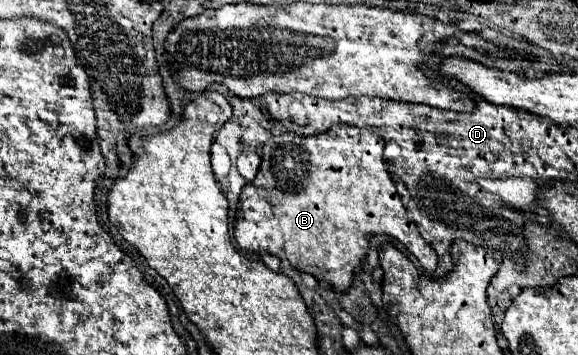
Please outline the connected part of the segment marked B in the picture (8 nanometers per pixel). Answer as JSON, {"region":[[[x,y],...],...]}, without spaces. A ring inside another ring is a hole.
{"region":[[[335,124],[329,132],[319,134],[319,136],[299,136],[299,134],[295,134],[295,132],[285,132],[285,134],[281,134],[281,136],[269,138],[269,140],[263,144],[261,166],[259,166],[259,172],[257,172],[255,180],[249,182],[249,184],[243,188],[241,196],[239,196],[239,210],[237,210],[237,222],[235,222],[235,240],[237,240],[239,248],[245,250],[245,252],[253,252],[253,254],[263,254],[263,252],[273,254],[273,256],[277,256],[277,258],[281,258],[281,260],[287,260],[295,270],[307,272],[307,274],[315,276],[317,280],[325,280],[325,282],[329,282],[329,284],[331,284],[335,290],[339,290],[339,292],[347,292],[347,288],[353,284],[353,278],[355,278],[357,270],[363,266],[363,260],[367,258],[367,252],[369,252],[369,240],[367,240],[367,238],[369,238],[369,236],[375,236],[375,234],[387,234],[387,236],[397,238],[405,248],[409,248],[409,252],[417,256],[417,260],[421,262],[421,266],[423,266],[427,272],[433,274],[433,272],[437,270],[437,266],[439,266],[437,254],[435,254],[435,250],[421,238],[421,234],[419,234],[415,222],[411,222],[411,220],[407,218],[407,210],[405,210],[405,206],[401,204],[401,198],[399,198],[399,194],[397,194],[397,190],[395,190],[395,184],[393,184],[393,180],[391,180],[391,176],[389,176],[389,172],[387,172],[387,168],[385,168],[385,164],[383,164],[383,146],[385,146],[383,138],[377,136],[375,132],[365,130],[365,128],[351,128],[351,126],[347,126],[347,124]]]}

